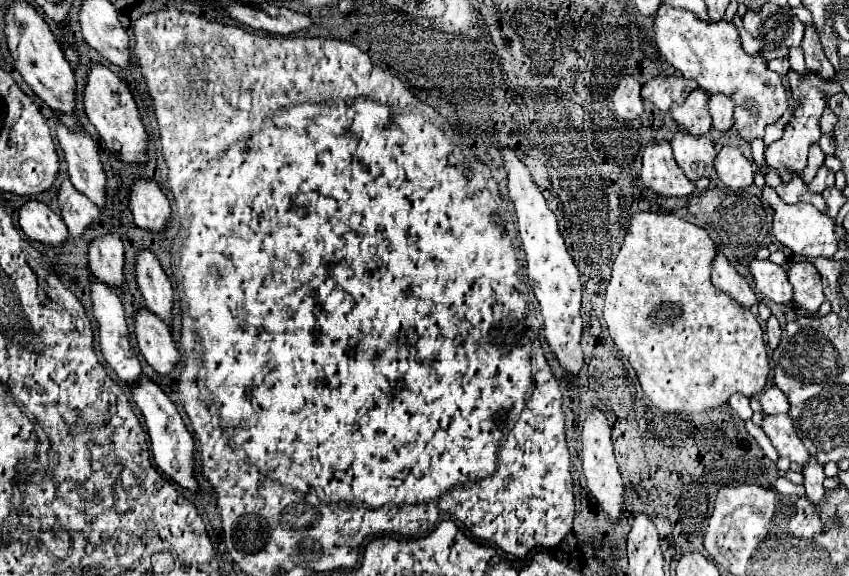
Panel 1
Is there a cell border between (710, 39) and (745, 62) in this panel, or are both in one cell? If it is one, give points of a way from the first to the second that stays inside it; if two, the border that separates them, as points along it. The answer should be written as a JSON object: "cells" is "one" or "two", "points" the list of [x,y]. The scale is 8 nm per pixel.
{"cells":"one","points":[[730,52]]}

